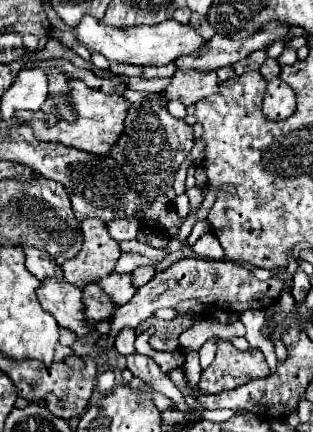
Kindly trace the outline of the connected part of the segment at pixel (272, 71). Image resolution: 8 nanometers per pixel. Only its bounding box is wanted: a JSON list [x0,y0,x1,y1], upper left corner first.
[261,58,281,80]

